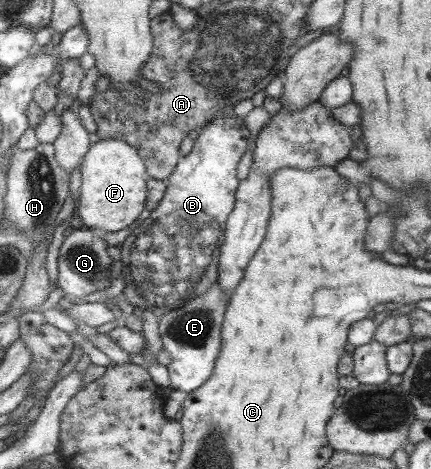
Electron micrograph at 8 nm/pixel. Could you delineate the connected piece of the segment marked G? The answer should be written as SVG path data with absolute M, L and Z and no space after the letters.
M88 228L74 229L69 236L65 237L59 248L57 258L57 280L56 284L65 294L73 300L87 296L89 292L101 290L109 286L105 274L111 264L105 246L107 242L99 236L93 236Z

